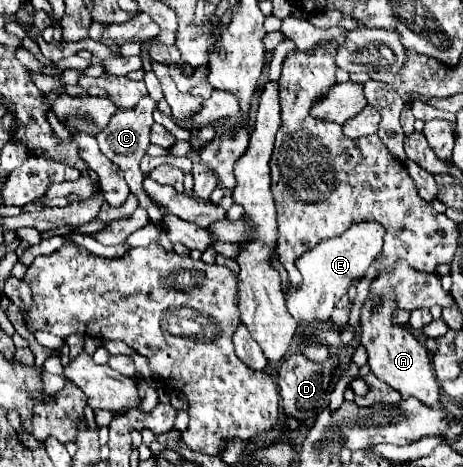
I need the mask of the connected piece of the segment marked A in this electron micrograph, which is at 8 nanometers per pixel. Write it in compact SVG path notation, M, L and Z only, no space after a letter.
M371 295L361 307L361 325L359 325L359 339L369 353L371 371L391 387L395 387L403 399L417 397L421 403L431 407L443 407L439 395L439 383L433 377L433 365L429 351L415 339L415 335L405 325L393 323L393 315L397 313L395 301L391 295L387 299L373 301Z

